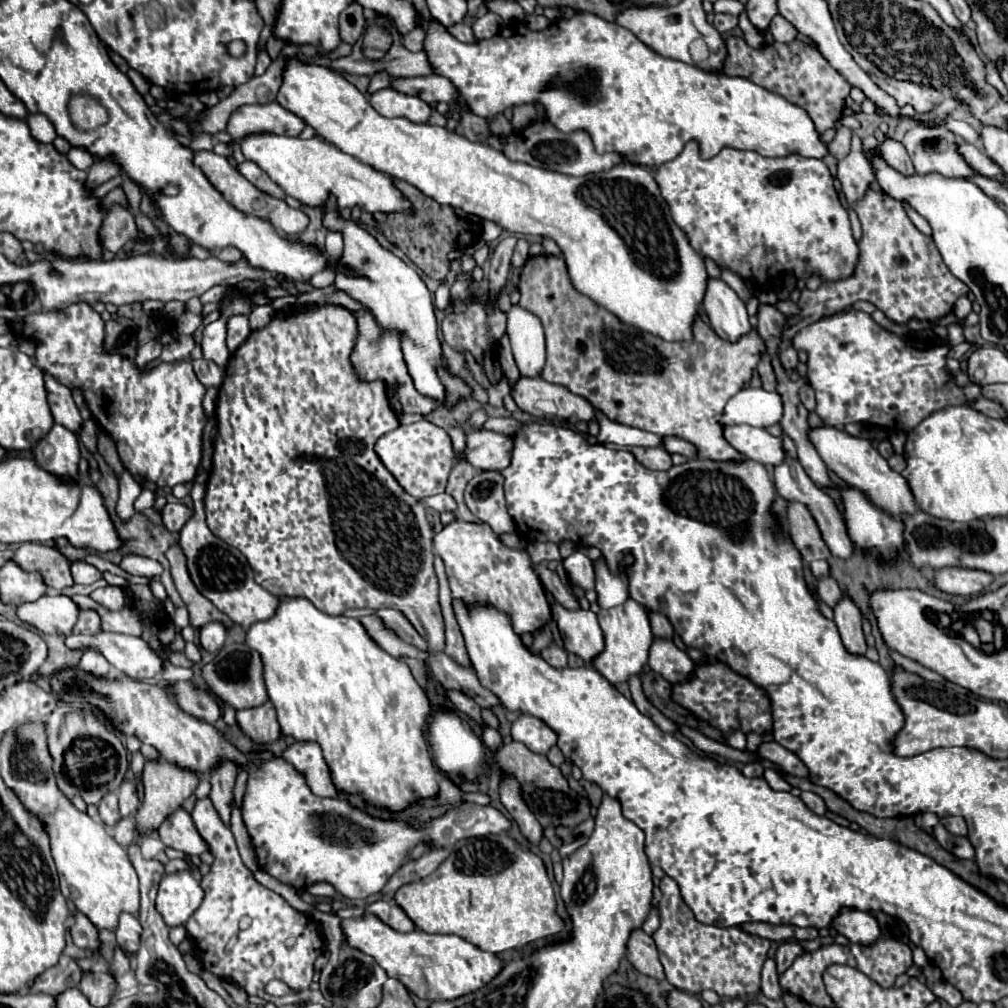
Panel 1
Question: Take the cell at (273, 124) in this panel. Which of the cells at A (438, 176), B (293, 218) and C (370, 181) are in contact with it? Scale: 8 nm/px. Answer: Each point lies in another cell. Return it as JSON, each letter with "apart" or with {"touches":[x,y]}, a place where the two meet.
{"A":{"touches":[290,112]},"B":"apart","C":{"touches":[269,133]}}

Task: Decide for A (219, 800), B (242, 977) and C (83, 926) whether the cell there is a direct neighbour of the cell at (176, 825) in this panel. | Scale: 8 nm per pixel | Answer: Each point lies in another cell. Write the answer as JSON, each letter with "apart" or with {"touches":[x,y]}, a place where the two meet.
{"A":"apart","B":{"touches":[198,832]},"C":"apart"}

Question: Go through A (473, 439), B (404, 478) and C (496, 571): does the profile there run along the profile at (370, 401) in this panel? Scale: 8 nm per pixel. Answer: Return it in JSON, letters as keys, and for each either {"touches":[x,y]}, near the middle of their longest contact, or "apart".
{"A":"apart","B":{"touches":[388,469]},"C":{"touches":[431,543]}}

